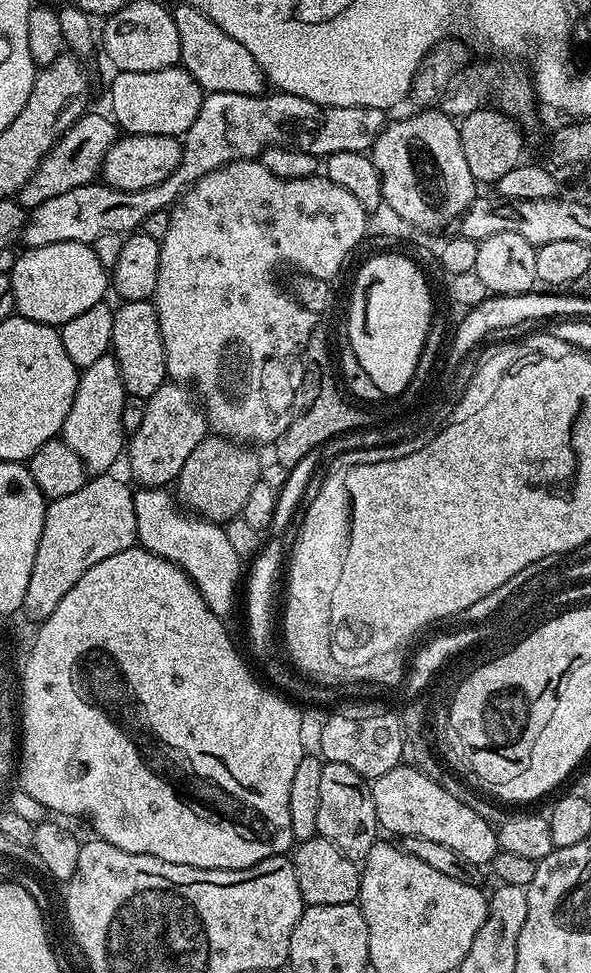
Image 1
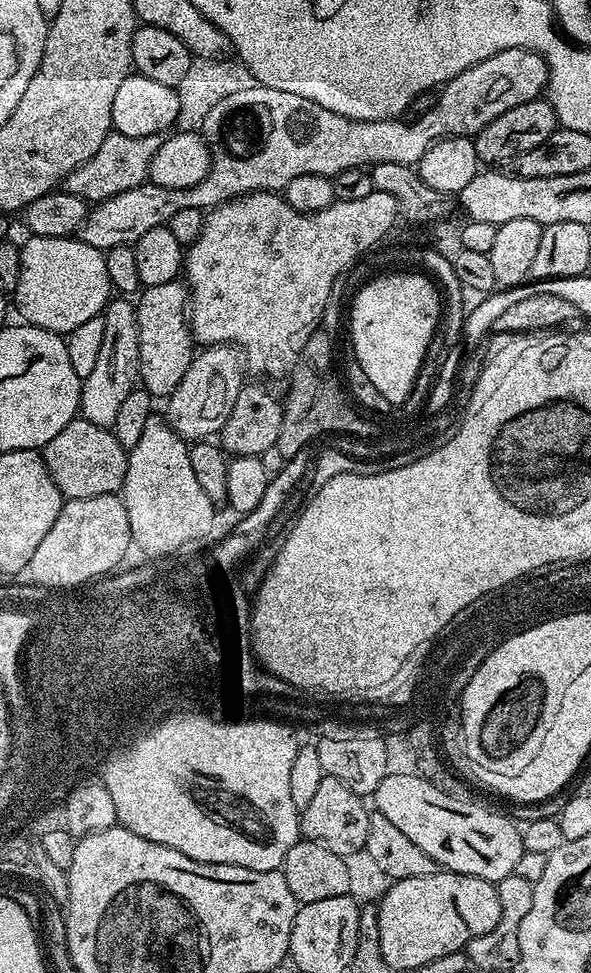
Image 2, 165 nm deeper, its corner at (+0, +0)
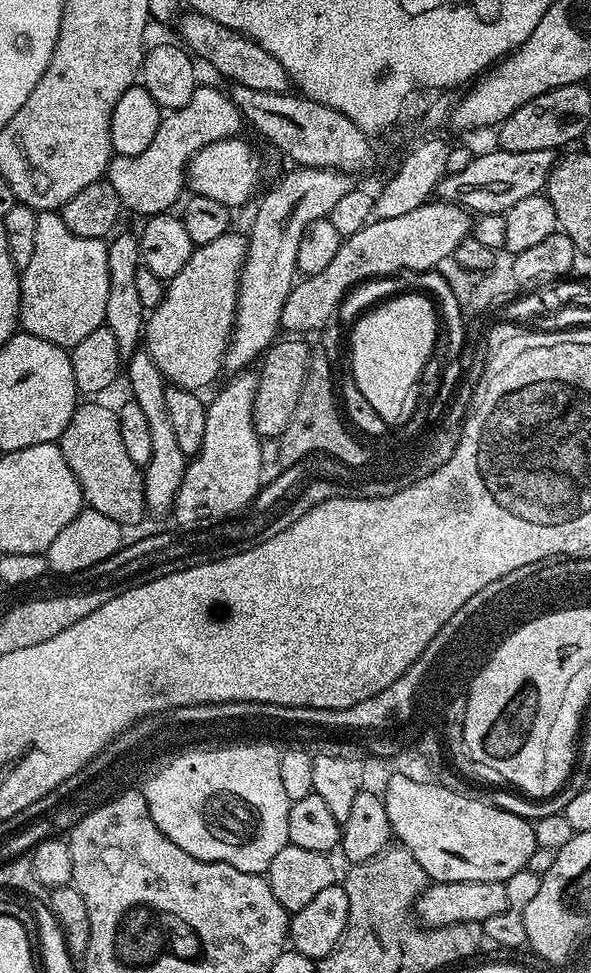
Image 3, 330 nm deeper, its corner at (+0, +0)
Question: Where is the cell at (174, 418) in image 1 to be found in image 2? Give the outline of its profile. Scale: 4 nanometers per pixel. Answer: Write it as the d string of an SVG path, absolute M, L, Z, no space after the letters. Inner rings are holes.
M201 347L193 355L186 374L182 374L182 382L178 382L171 396L167 397L167 424L189 442L199 442L215 437L223 428L226 418L230 418L230 410L234 410L238 390L245 380L242 360L235 347ZM240 368L242 373L240 373Z

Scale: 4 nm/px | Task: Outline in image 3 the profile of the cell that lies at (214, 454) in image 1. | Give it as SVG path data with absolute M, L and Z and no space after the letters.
M304 338L277 339L264 353L256 378L254 394L254 426L261 438L278 438L290 426L298 398L302 398L302 386L306 382L306 370L310 359L310 344Z

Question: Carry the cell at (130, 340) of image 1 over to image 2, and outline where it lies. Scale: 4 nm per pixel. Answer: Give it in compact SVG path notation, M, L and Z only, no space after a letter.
M179 279L150 286L139 293L135 301L138 318L138 354L140 355L139 383L154 398L167 398L182 382L182 374L194 355L190 327L190 293Z

